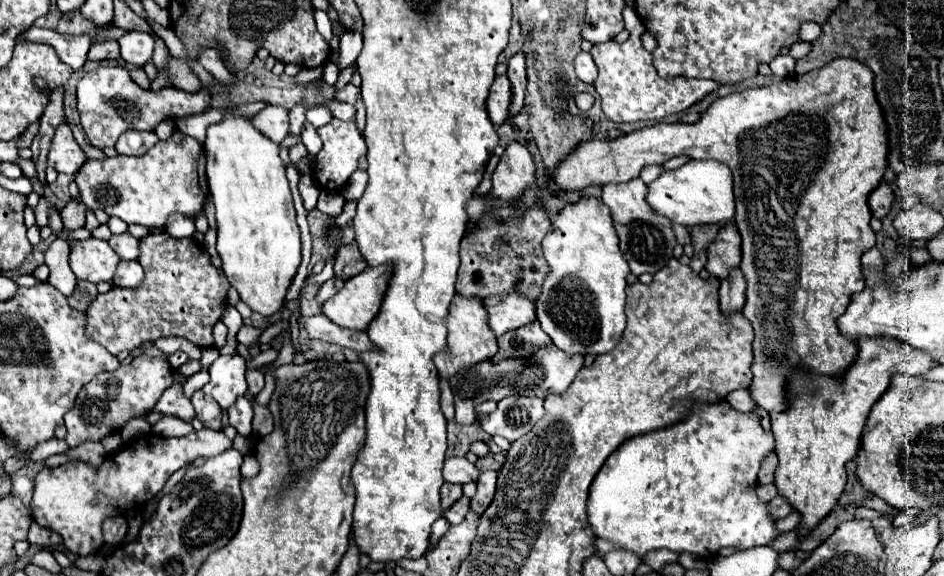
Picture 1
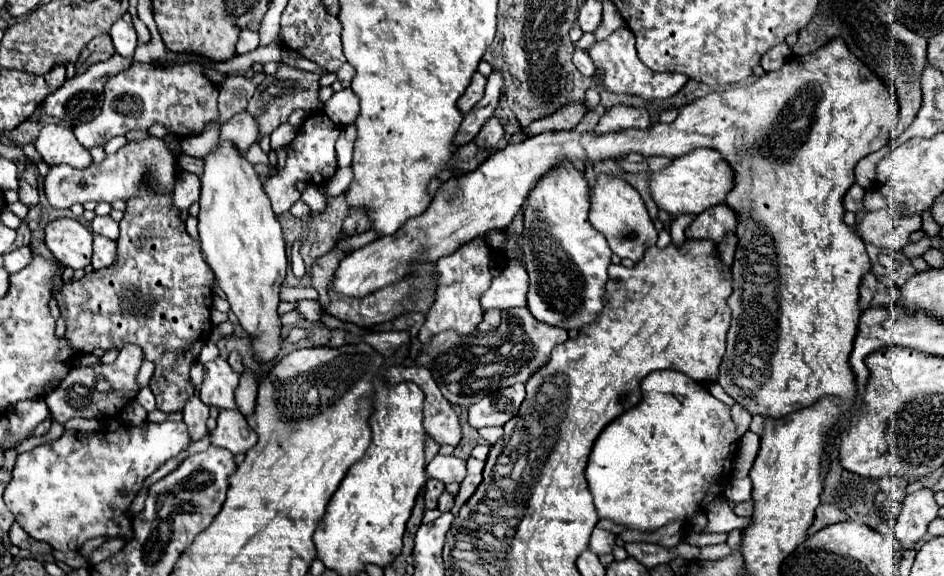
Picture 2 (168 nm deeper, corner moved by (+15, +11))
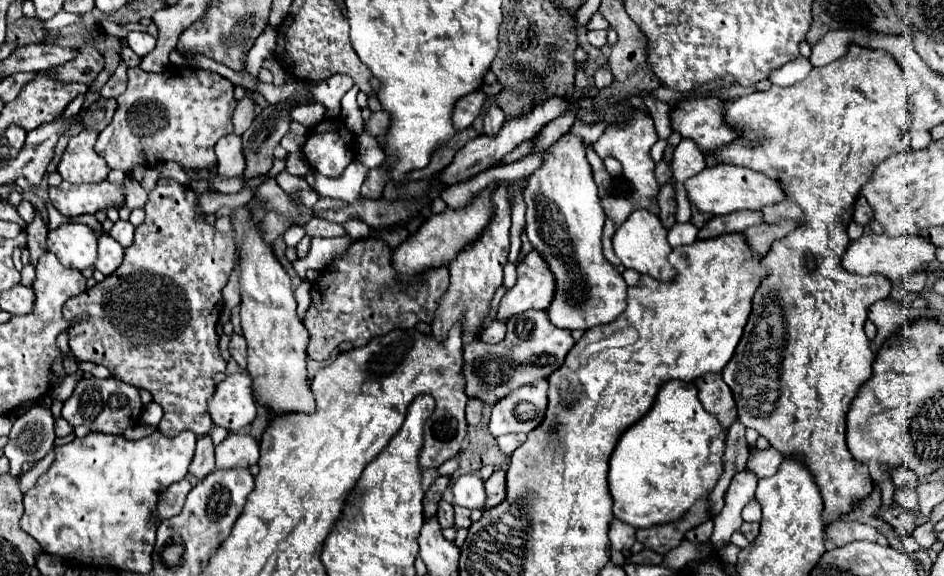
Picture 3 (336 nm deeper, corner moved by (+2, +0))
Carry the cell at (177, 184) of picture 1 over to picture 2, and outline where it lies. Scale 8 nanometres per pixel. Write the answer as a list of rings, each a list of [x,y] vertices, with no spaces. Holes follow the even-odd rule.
[[[147,136],[139,142],[127,142],[115,154],[107,154],[103,162],[93,162],[83,170],[71,166],[53,166],[45,176],[45,194],[51,206],[55,208],[71,208],[73,204],[93,202],[107,202],[113,204],[115,200],[129,200],[139,194],[141,186],[147,182],[157,194],[171,194],[179,176],[179,162],[177,156],[169,150],[169,146],[161,138]]]

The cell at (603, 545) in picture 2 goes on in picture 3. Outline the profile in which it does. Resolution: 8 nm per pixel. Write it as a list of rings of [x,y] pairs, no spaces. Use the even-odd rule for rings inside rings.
[[[614,517],[614,519],[610,521],[608,537],[610,537],[610,543],[612,543],[614,549],[618,549],[618,551],[630,549],[630,547],[634,545],[634,541],[636,541],[636,529]]]

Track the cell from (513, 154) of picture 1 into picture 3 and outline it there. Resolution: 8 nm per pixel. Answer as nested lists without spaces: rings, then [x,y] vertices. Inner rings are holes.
[[[492,103],[488,107],[486,117],[484,117],[484,133],[486,135],[496,135],[500,131],[500,127],[504,125],[504,121],[506,121],[506,117],[504,117],[502,109],[496,103]]]

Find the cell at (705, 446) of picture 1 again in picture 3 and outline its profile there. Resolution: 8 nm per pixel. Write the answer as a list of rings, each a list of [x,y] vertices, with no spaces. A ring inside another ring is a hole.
[[[668,381],[660,387],[652,409],[634,423],[618,441],[610,457],[610,495],[614,499],[614,515],[624,523],[646,529],[680,519],[700,497],[706,497],[722,475],[722,453],[726,447],[726,431],[722,431],[718,419],[704,411],[698,389],[694,383]]]

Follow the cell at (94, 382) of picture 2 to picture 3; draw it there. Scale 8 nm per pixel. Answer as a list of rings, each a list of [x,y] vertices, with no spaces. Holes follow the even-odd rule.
[[[116,377],[108,379],[80,379],[74,393],[64,401],[62,417],[72,425],[86,425],[90,431],[102,431],[102,433],[118,433],[122,435],[128,427],[136,427],[142,415],[142,401],[138,395],[138,389],[122,383]]]

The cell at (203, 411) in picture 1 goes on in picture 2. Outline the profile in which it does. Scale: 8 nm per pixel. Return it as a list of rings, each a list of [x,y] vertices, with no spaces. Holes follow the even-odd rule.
[[[191,396],[185,402],[183,408],[183,420],[193,436],[193,440],[201,440],[207,434],[207,418],[209,418],[209,406],[201,402],[197,396]]]

